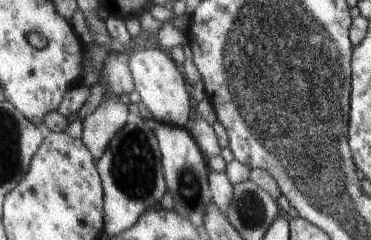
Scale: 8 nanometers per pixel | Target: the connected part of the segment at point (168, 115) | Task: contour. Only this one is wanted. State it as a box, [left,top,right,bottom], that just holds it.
[128,48,193,128]

